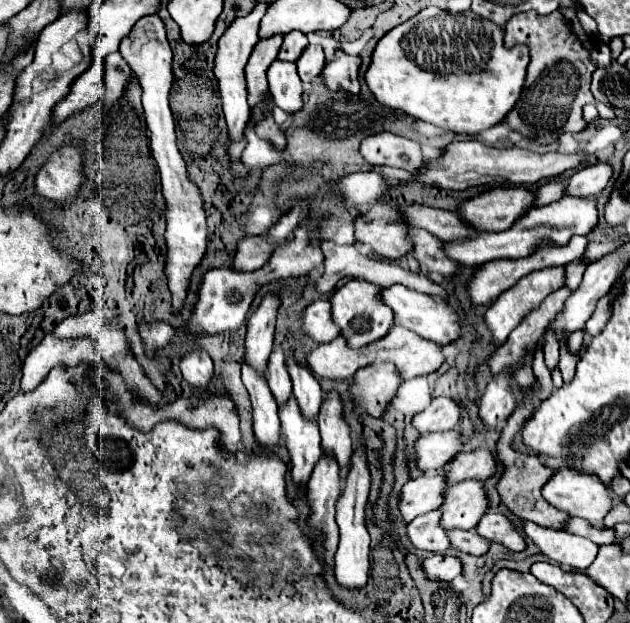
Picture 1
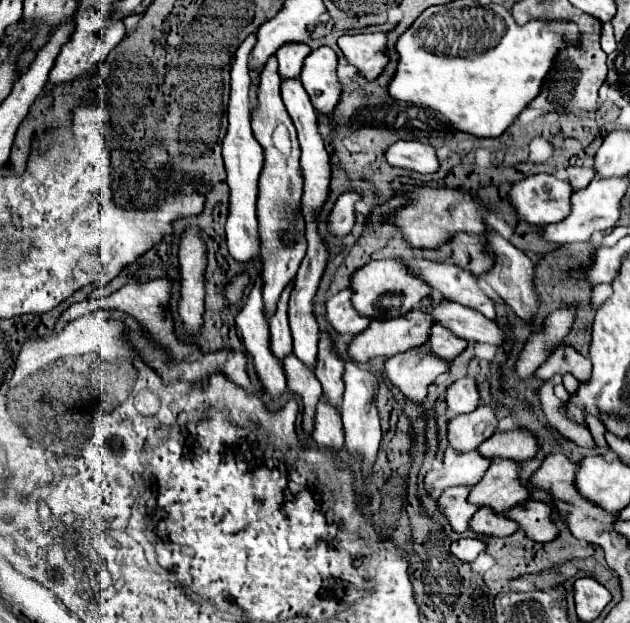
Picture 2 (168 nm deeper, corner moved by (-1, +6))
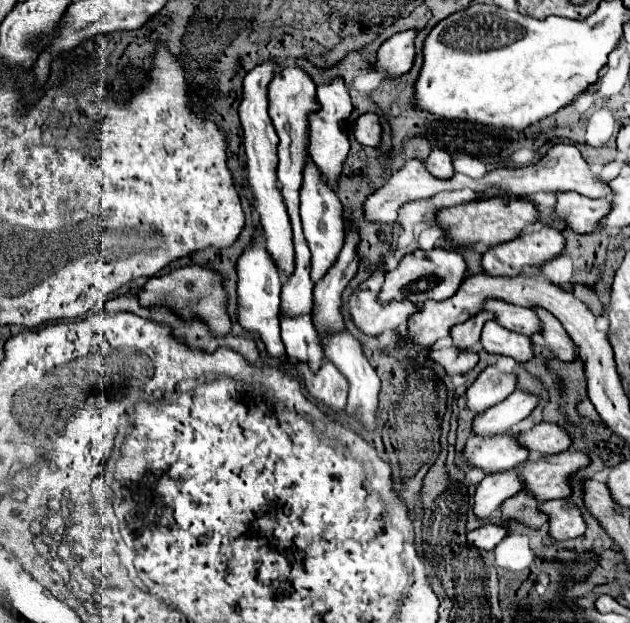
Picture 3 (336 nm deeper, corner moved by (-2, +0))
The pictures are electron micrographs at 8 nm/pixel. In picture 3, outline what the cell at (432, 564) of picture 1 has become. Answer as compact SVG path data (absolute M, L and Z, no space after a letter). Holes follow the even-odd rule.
M482 525L468 533L468 541L478 549L492 551L506 537L506 533L508 533L506 525Z

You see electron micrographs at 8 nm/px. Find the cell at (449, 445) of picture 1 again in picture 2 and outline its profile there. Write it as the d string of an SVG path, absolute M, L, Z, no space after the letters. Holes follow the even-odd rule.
M477 407L469 415L457 415L447 425L447 443L457 451L477 449L495 433L497 417L491 407Z

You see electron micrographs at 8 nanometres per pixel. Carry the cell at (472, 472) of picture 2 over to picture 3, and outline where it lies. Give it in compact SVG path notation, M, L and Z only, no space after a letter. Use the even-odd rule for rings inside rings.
M508 431L496 437L470 437L464 449L468 463L486 471L506 471L528 459L528 447L518 443L516 433Z

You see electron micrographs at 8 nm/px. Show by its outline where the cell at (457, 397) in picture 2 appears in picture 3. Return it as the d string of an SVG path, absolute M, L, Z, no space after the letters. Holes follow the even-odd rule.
M490 365L478 375L474 385L468 387L468 407L476 413L482 413L498 401L504 401L516 389L516 383L518 379L514 373L502 373L496 365Z

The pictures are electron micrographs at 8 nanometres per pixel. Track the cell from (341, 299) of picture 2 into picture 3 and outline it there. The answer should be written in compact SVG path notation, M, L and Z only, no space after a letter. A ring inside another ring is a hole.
M364 289L350 297L350 311L358 329L362 329L366 335L380 335L404 325L410 315L422 311L422 303L394 299L390 303L378 303L378 293Z

